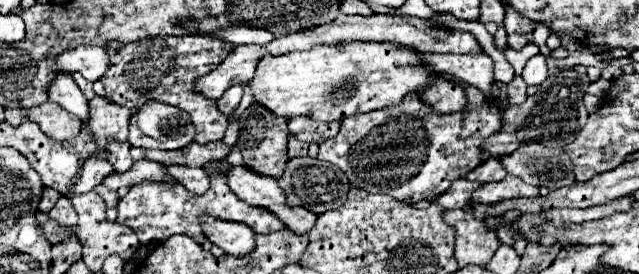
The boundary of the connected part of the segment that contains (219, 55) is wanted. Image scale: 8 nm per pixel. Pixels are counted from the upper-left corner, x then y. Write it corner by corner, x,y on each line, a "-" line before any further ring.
194,34
194,36
168,36
168,38
156,36
132,44
108,42
108,46
104,48
110,56
110,64
104,78
100,80
106,88
106,98
110,102
116,102
126,108
138,108
150,98
168,102
192,116
192,124
196,126
194,142
208,144
214,140
222,140
228,128
226,114
218,110
212,98
204,98
204,94
196,94
194,86
196,86
196,78
214,70
236,46
224,46
224,42
216,42
216,38

